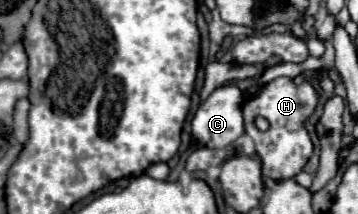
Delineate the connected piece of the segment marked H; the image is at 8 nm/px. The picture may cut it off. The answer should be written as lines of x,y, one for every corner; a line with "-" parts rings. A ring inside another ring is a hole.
278,77
244,103
244,127
246,133
256,143
256,153
262,159
264,177
282,179
298,175
302,171
302,167
312,155
312,141
304,129
304,119
312,115
316,101
318,101
316,89
310,83
294,85
290,77
-
256,117
264,117
270,123
268,131
260,131
256,127
254,123

